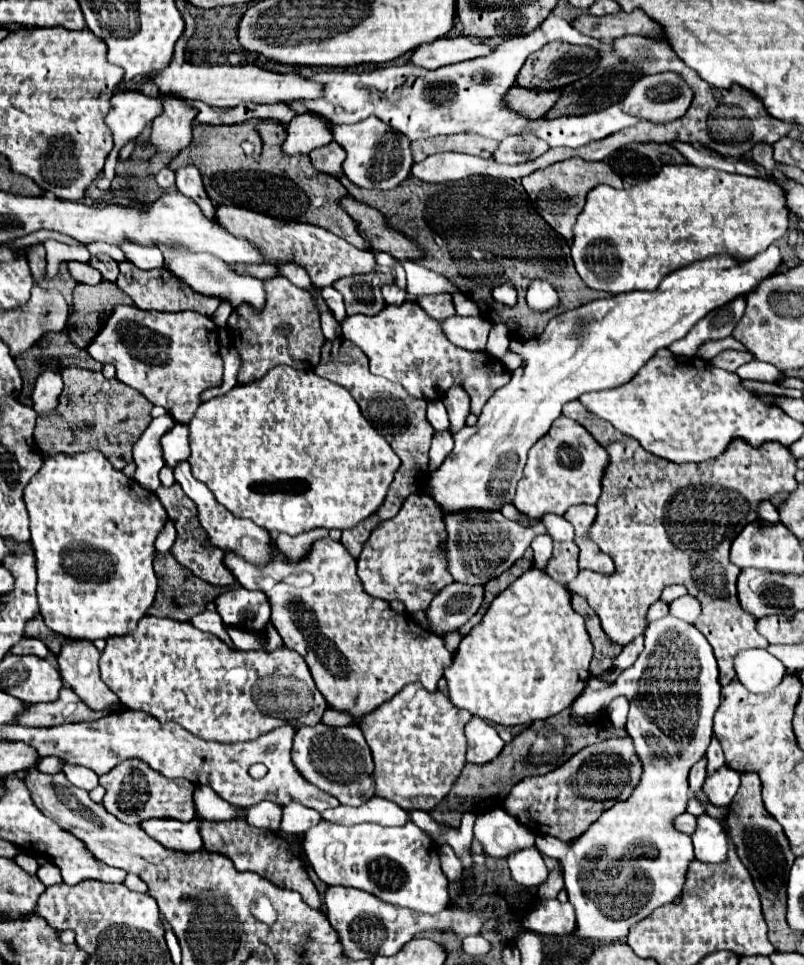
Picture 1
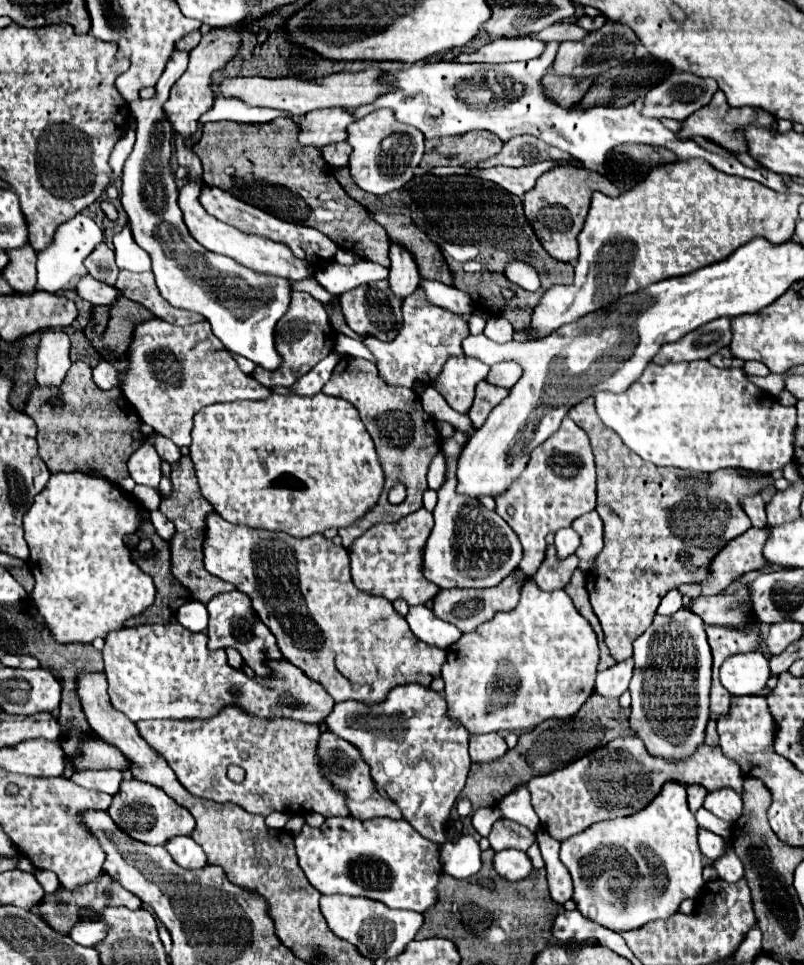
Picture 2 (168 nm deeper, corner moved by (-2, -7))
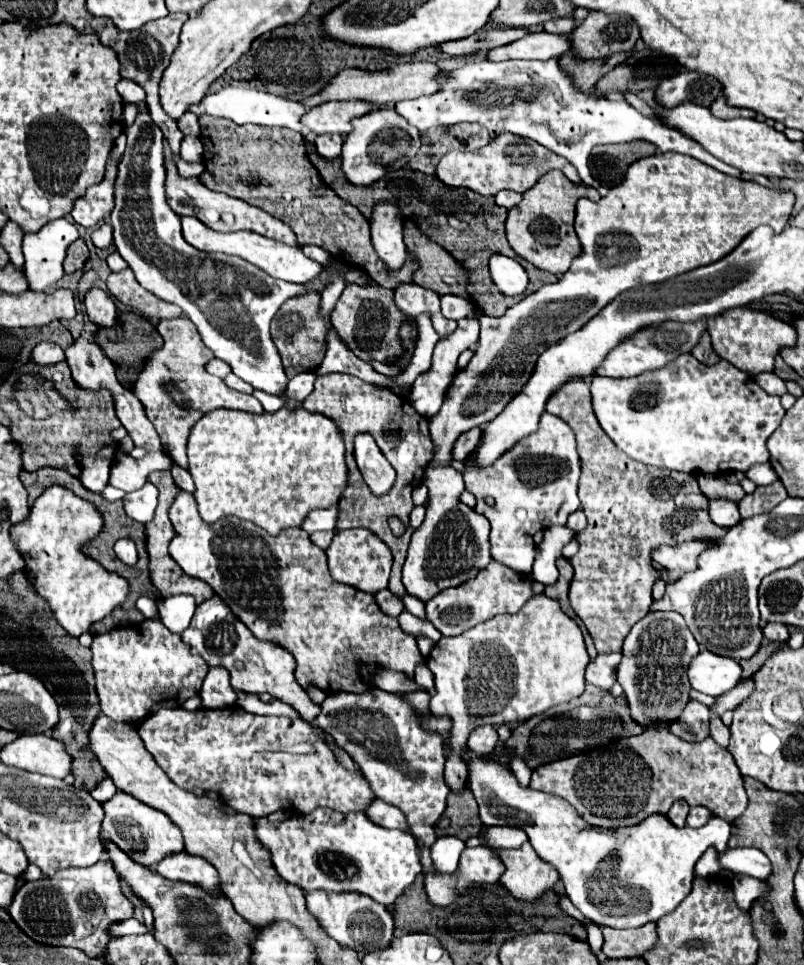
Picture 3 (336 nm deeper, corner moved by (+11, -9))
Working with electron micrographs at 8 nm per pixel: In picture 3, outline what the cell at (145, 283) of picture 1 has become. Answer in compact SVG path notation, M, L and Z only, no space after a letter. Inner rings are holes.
M126 268L124 272L112 272L106 280L106 286L114 298L118 298L122 304L142 312L148 318L162 320L162 318L182 316L180 308L176 308L164 300L158 300L156 296L152 296L152 292L142 288L130 268Z

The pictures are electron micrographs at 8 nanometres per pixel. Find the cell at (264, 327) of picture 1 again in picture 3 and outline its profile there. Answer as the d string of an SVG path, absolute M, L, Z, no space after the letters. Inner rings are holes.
M308 294L308 296L294 296L282 304L282 308L276 312L270 332L272 340L280 352L284 372L288 378L294 378L298 372L316 370L324 358L326 352L326 330L328 324L318 314L318 302L320 294Z

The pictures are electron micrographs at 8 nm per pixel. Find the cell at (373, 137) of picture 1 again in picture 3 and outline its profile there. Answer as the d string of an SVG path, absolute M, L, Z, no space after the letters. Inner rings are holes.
M380 108L352 120L352 132L344 138L342 146L342 172L354 186L372 186L386 176L388 168L400 162L404 156L414 158L420 148L420 134L394 110Z

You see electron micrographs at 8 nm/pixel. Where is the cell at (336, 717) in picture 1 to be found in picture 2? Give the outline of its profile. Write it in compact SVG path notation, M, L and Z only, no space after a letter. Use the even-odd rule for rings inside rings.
M421 684L395 686L387 694L385 702L379 702L379 704L363 704L363 702L353 702L353 700L337 702L329 718L325 718L325 724L339 738L359 748L361 758L371 766L371 778L375 780L377 786L385 790L389 798L393 798L399 804L403 818L431 842L443 844L445 842L443 826L449 818L449 812L457 796L461 794L465 786L467 772L471 766L471 758L467 752L469 734L461 724L455 724L449 720L445 698Z

